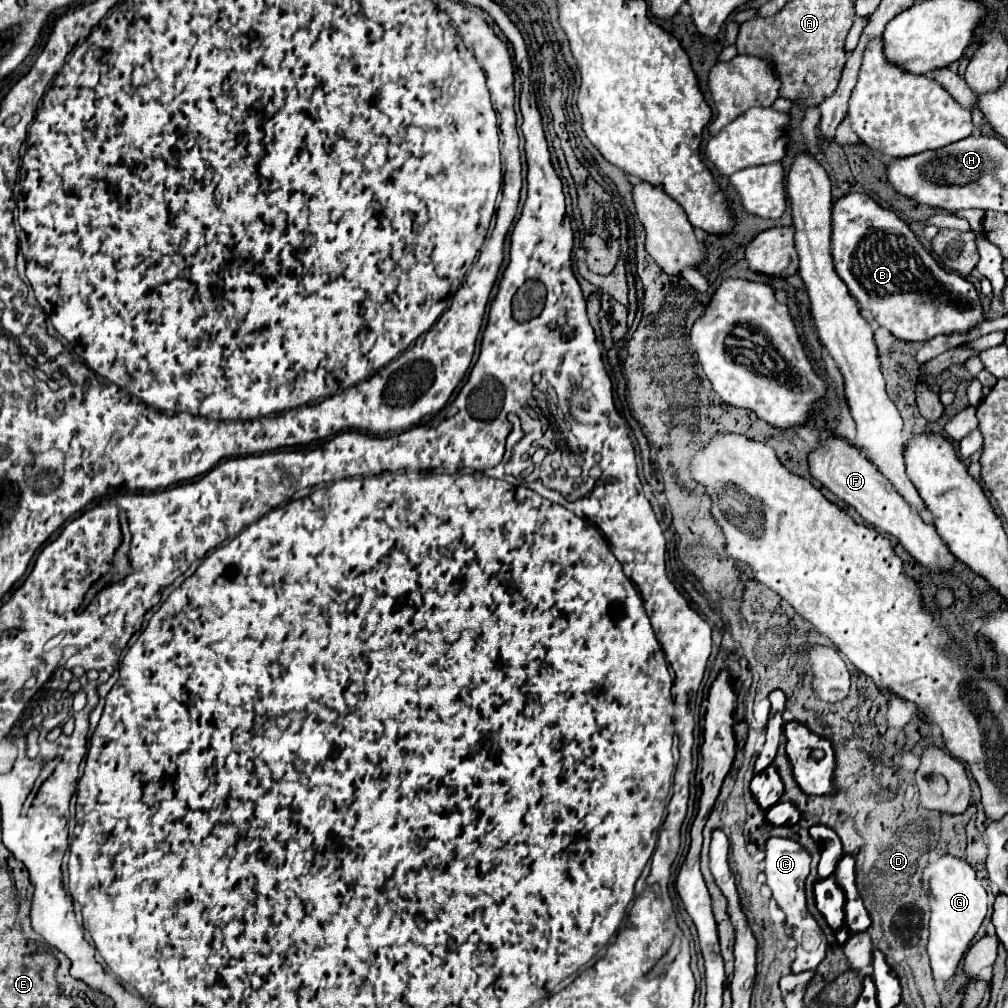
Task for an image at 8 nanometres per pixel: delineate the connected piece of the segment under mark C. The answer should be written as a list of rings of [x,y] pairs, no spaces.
[[[769,838],[765,844],[765,860],[763,860],[763,872],[767,876],[767,886],[773,892],[773,900],[777,906],[785,912],[785,924],[791,928],[791,936],[797,942],[795,946],[795,962],[791,964],[791,972],[803,972],[803,970],[815,970],[817,964],[825,958],[827,950],[827,940],[815,918],[807,910],[805,902],[805,880],[809,876],[809,866],[811,866],[811,856],[809,852],[797,844],[795,840],[789,838]]]

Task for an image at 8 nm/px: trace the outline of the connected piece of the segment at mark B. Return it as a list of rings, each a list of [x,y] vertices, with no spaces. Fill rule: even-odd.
[[[849,192],[835,200],[831,218],[835,272],[859,306],[895,338],[927,342],[941,334],[967,334],[983,318],[975,286],[959,274],[945,272],[895,212],[881,208],[867,194]]]

